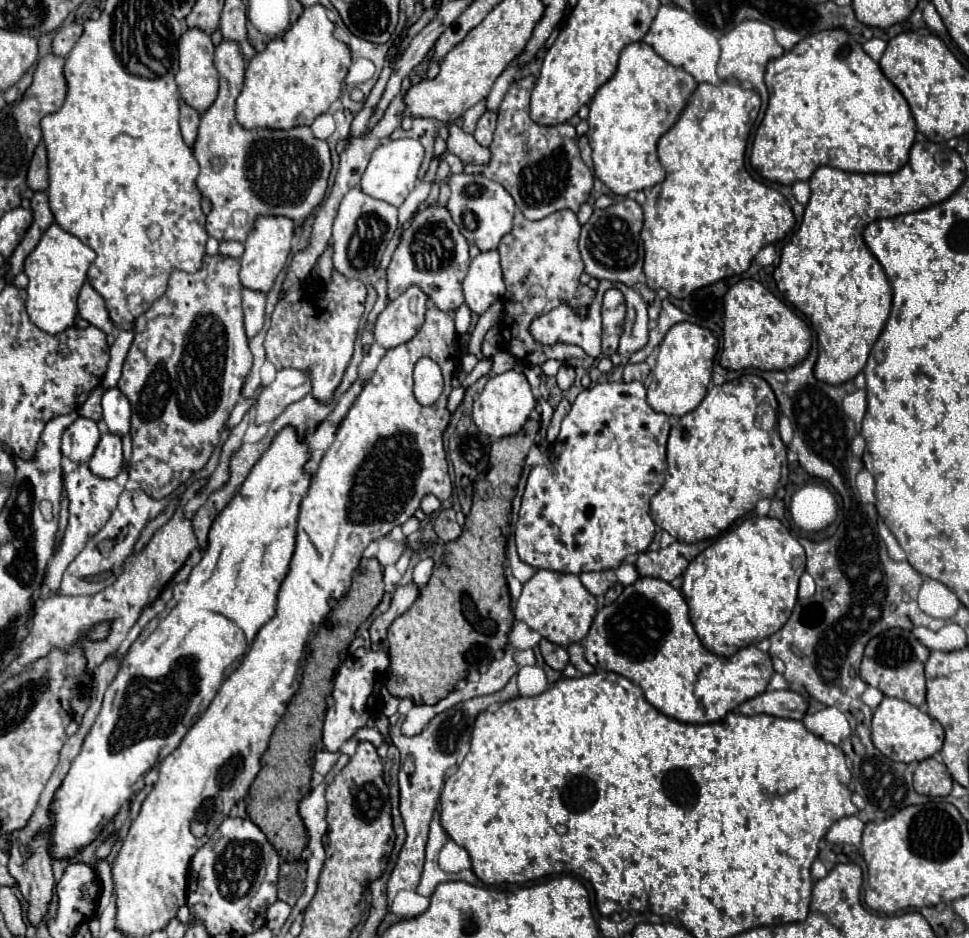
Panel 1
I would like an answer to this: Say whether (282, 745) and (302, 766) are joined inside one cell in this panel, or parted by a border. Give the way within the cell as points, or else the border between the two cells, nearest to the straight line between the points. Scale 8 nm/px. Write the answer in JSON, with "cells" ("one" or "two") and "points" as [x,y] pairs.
{"cells":"one","points":[[290,758]]}

